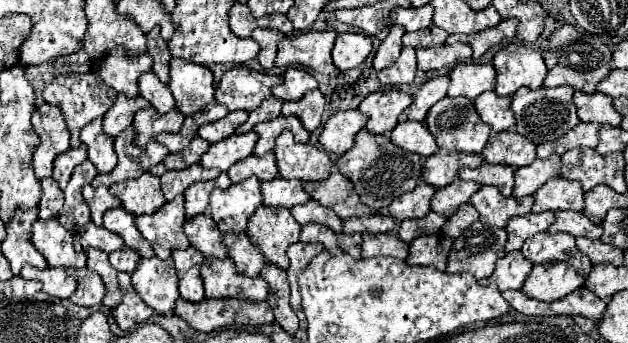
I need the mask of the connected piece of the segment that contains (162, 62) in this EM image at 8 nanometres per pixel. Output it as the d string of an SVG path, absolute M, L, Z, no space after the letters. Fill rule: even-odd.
M158 26L148 32L148 52L150 52L152 58L154 58L152 72L158 76L160 82L168 84L168 82L170 82L168 62L170 62L172 54L170 54L170 50L168 50L168 42L160 38L160 28L158 28Z

